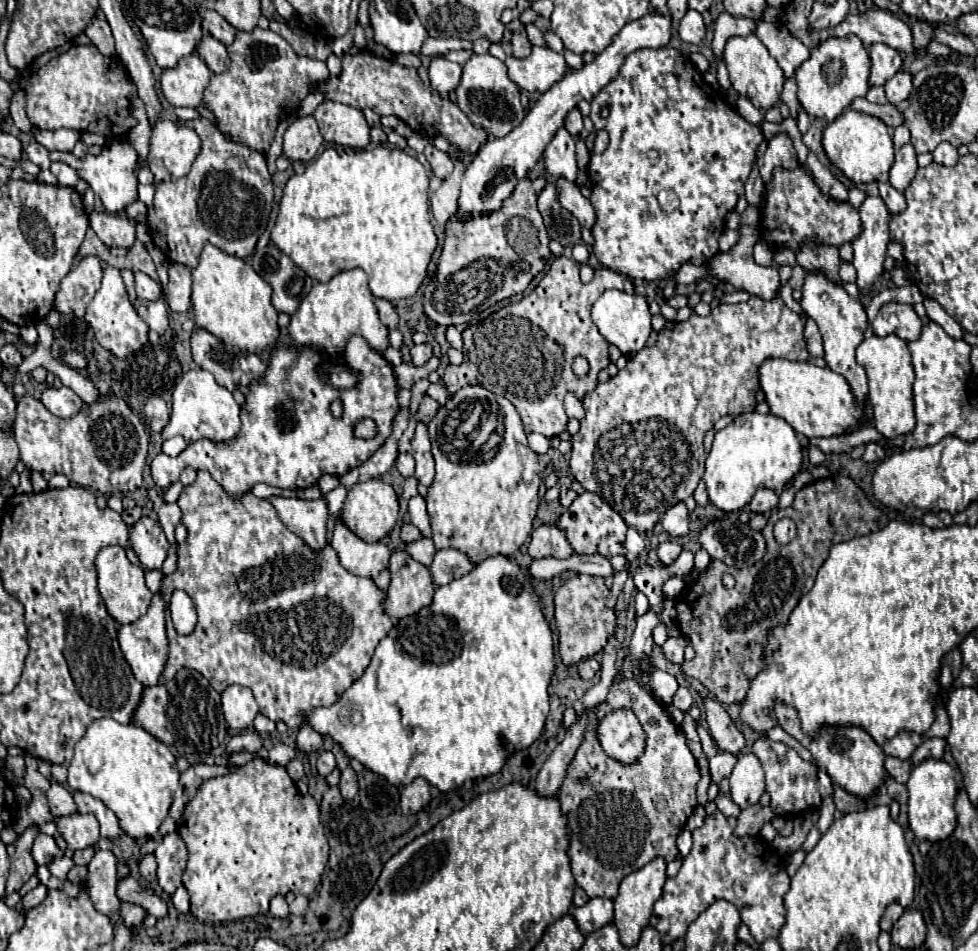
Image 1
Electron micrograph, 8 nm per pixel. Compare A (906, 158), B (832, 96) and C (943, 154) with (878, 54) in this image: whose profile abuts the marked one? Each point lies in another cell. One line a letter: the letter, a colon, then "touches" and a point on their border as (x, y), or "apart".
A: apart
B: touches (869, 68)
C: apart

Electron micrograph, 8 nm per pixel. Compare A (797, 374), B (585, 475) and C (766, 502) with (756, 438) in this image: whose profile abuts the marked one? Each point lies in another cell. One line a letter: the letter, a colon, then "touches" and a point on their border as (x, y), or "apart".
A: touches (786, 422)
B: touches (704, 466)
C: touches (762, 487)

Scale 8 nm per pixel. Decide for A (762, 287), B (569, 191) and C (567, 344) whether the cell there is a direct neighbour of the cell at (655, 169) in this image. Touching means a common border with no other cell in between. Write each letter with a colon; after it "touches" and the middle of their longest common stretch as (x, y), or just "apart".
A: touches (694, 262)
B: touches (594, 212)
C: touches (618, 272)

